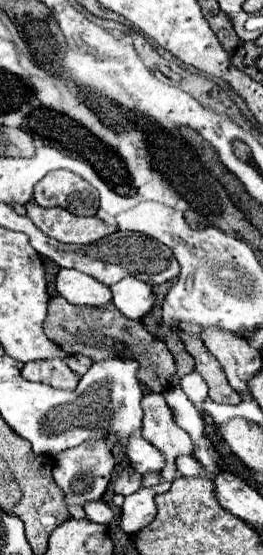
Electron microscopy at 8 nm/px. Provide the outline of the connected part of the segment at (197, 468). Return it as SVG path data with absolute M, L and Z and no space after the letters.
M179 456L179 458L177 458L177 470L179 470L183 476L203 476L203 478L209 478L209 480L213 480L213 478L217 476L217 474L207 472L205 466L203 466L199 460L191 458L191 456Z

